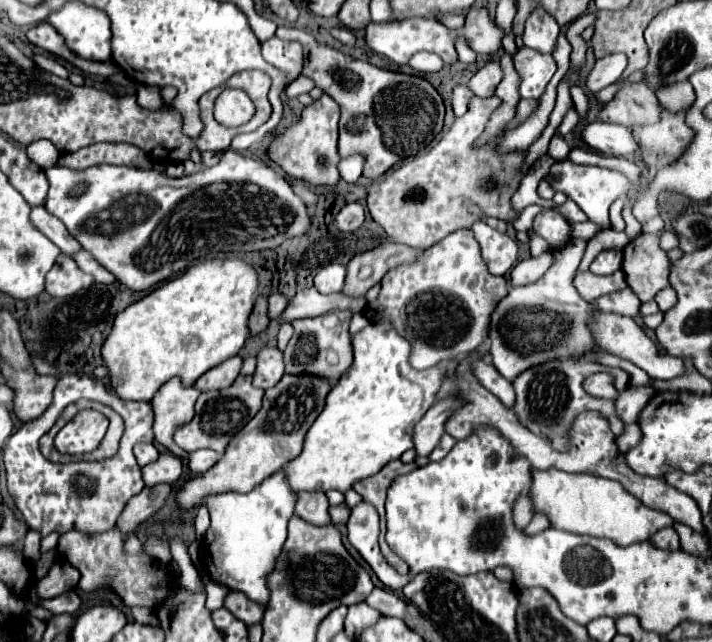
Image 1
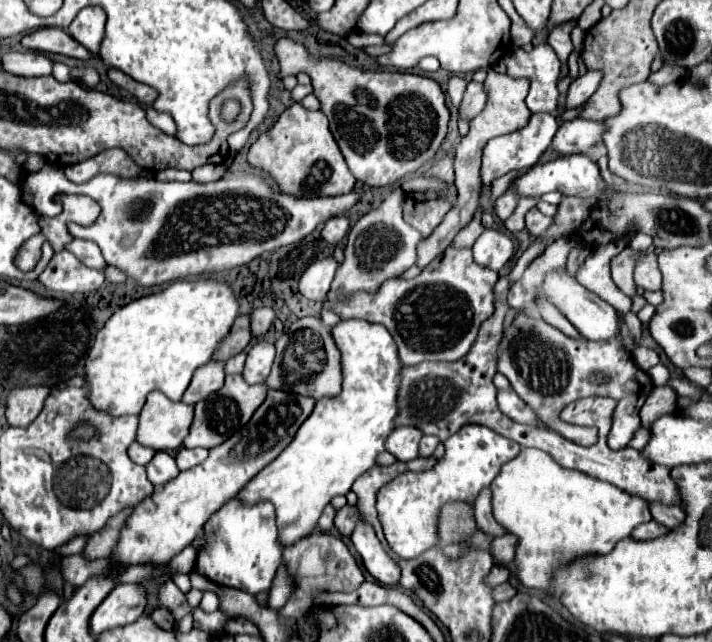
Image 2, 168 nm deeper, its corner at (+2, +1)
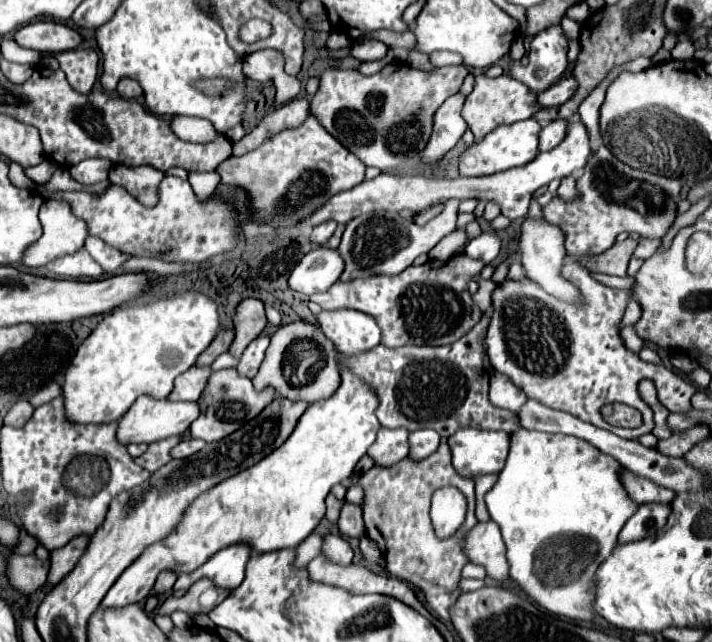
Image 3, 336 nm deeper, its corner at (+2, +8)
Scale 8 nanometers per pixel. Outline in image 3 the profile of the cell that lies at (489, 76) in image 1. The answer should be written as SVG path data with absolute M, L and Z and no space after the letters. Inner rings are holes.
M460 93L452 95L442 103L442 107L434 115L432 137L424 147L424 151L420 153L418 161L428 165L438 163L462 139L464 131L468 129L466 121L460 115L462 105L464 105L464 97Z

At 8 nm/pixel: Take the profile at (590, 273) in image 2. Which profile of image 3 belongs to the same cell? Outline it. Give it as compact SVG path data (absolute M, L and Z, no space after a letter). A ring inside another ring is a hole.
M566 261L560 273L580 289L580 305L564 303L540 289L536 281L524 277L520 281L506 279L492 293L492 321L486 335L486 351L492 367L504 373L528 399L540 401L546 407L566 411L582 421L588 421L600 429L608 429L622 439L638 439L654 429L652 409L638 399L638 381L652 379L660 402L671 413L692 411L690 399L696 387L678 377L664 365L652 365L640 361L640 357L628 351L620 339L618 323L624 315L630 299L628 291L606 287L590 277L590 273L576 261ZM604 403L626 403L642 411L644 423L638 429L612 427L600 415Z

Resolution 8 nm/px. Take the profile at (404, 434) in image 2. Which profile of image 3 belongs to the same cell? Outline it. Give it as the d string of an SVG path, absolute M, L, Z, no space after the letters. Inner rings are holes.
M382 427L374 445L368 449L368 455L374 465L396 465L396 461L408 455L408 431Z

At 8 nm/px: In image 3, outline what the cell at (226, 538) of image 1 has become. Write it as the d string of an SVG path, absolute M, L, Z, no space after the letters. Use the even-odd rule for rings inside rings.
M232 545L222 551L218 551L214 557L210 557L202 567L188 575L178 575L174 583L174 591L178 589L190 589L192 583L198 579L210 579L216 587L222 589L236 589L244 579L244 567L250 559L250 547L246 545Z

